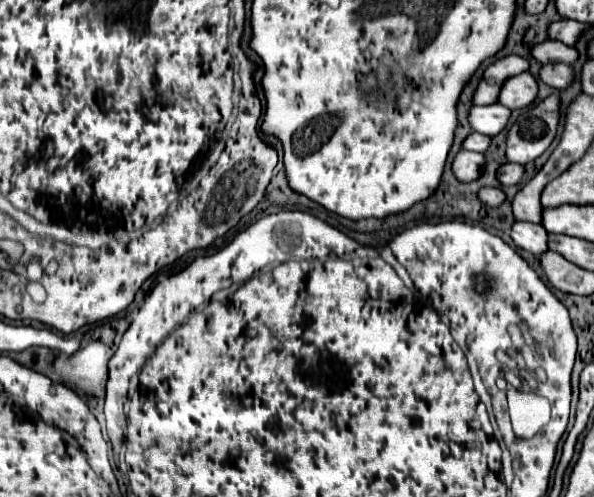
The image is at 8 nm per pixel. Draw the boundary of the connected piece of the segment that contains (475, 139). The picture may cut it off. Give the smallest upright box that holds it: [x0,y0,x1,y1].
[463,133,491,153]

